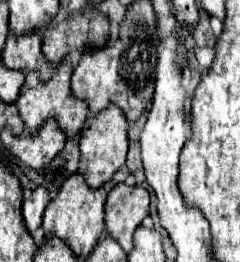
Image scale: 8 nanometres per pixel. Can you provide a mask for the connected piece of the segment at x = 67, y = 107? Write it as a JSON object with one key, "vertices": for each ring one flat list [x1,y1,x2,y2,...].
{"vertices":[[67,56,65,60,61,60,61,64,57,66,55,74,51,76,49,82,43,82,39,80,39,72,29,72,27,78,25,78,25,84,21,88,21,94,17,98,17,108,19,108,19,114,25,122,25,128,29,134,37,134,37,130,41,130,43,122,47,118,55,118,61,126,61,130,67,134,67,136,75,136,77,132,81,132,83,128,83,122,85,118,89,116,89,108,83,100,75,98,73,92,71,92,71,74,73,74,73,62,71,62,71,56]]}

